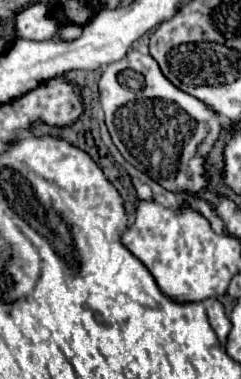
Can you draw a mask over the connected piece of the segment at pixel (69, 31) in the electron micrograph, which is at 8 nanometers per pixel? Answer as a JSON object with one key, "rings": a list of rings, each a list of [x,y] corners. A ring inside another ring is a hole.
{"rings":[[[64,26],[54,34],[52,40],[76,40],[80,34],[82,34],[80,26]]]}

